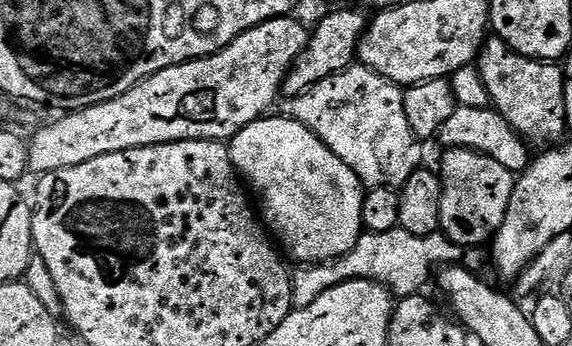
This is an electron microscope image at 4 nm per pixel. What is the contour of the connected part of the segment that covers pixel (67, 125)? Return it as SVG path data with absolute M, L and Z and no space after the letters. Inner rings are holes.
M294 18L264 21L209 57L166 67L106 103L57 116L60 118L53 125L42 126L30 137L29 170L43 175L62 167L78 167L98 155L175 141L231 142L238 131L271 110L268 108L281 96L293 62L306 47L309 26Z

